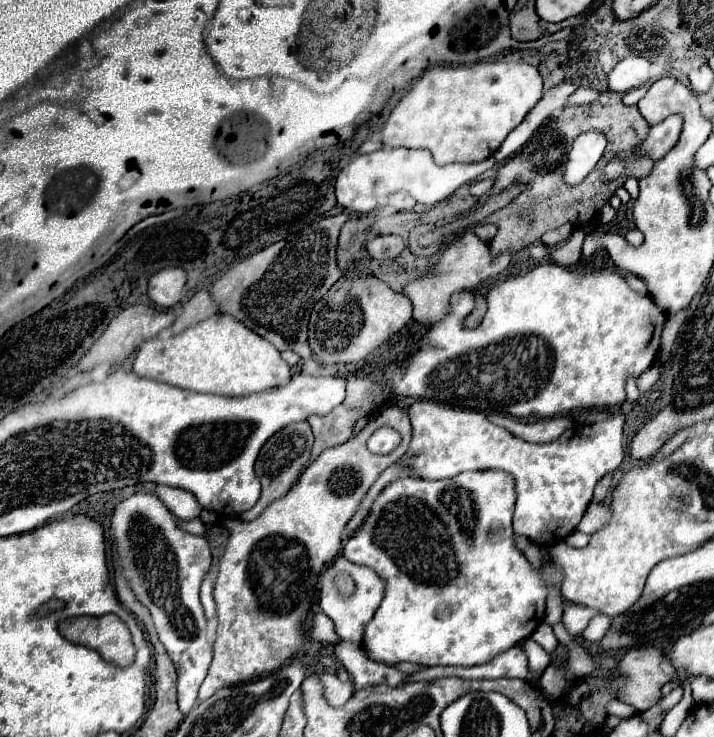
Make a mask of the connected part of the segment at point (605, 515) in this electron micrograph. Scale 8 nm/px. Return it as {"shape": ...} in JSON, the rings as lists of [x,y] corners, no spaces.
{"shape":[[[591,503],[587,507],[581,523],[577,525],[577,531],[595,533],[597,529],[601,529],[605,525],[607,519],[609,519],[609,507],[605,503]]]}

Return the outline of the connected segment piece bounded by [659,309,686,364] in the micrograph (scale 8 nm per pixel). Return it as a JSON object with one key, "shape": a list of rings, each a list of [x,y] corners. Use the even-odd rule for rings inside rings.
{"shape":[[[686,309],[681,310],[677,315],[670,317],[661,335],[659,358],[661,363],[665,363],[669,358],[672,346],[676,340],[680,327],[686,318]]]}

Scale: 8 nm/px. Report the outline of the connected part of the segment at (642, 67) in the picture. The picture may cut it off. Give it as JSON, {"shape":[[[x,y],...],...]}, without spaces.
{"shape":[[[627,57],[615,65],[615,69],[607,75],[609,89],[625,93],[633,87],[639,87],[649,81],[649,69],[651,69],[651,59],[647,57]]]}

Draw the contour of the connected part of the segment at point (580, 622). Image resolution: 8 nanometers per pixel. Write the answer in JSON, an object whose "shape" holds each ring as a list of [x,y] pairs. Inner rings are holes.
{"shape":[[[573,603],[563,605],[563,625],[567,633],[573,637],[577,637],[585,629],[585,623],[589,623],[589,619],[595,615],[597,615],[595,611],[589,611],[587,607],[581,605],[573,605]]]}

